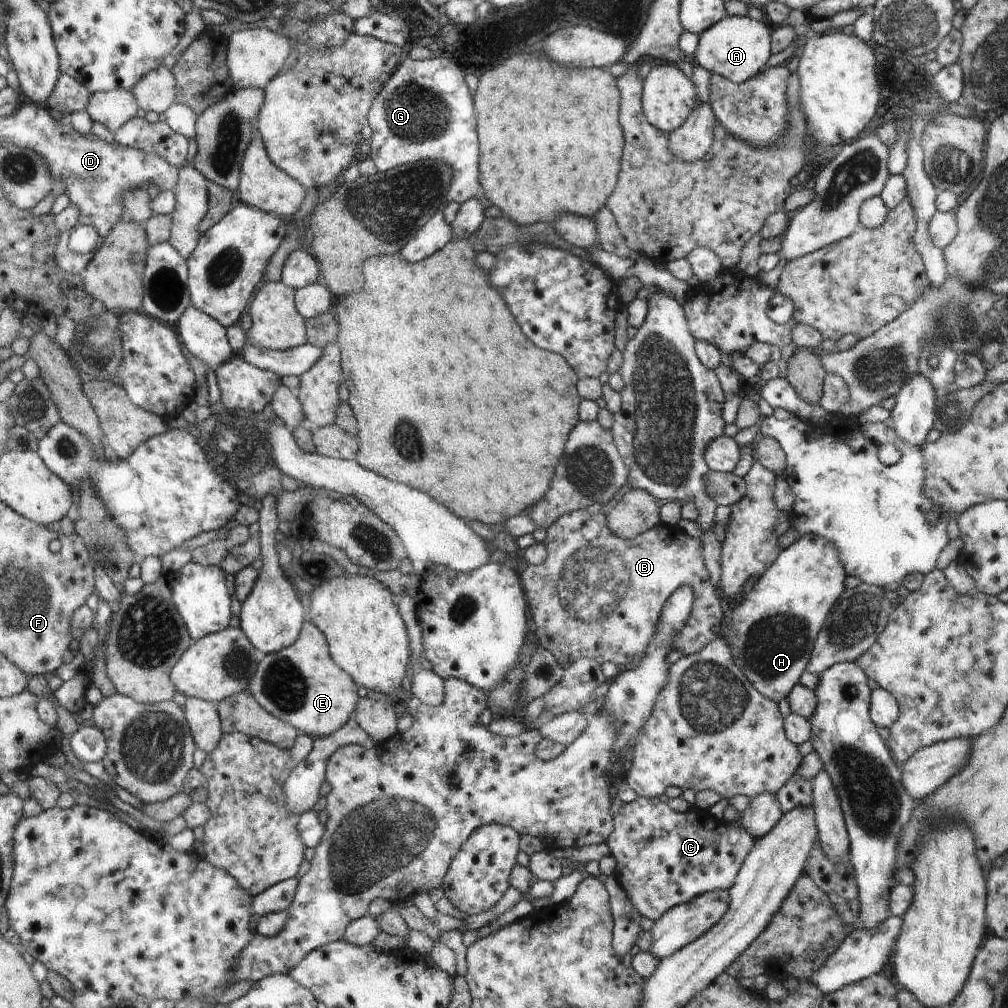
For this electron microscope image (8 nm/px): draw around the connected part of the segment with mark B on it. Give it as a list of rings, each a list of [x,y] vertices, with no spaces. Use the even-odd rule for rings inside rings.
[[[607,508],[593,515],[586,509],[567,513],[546,530],[543,544],[547,549],[547,558],[538,566],[524,568],[521,573],[531,606],[532,634],[537,638],[538,645],[546,648],[563,670],[582,658],[590,658],[600,664],[614,662],[620,669],[625,669],[626,664],[644,658],[646,648],[658,628],[658,620],[662,616],[666,600],[678,589],[688,586],[694,590],[696,603],[689,621],[677,635],[673,650],[681,652],[683,656],[701,653],[710,640],[714,641],[720,634],[724,608],[705,566],[704,544],[700,538],[691,538],[678,526],[663,524],[637,538],[620,538],[610,531],[608,521]],[[596,614],[600,616],[598,622],[594,620]]]

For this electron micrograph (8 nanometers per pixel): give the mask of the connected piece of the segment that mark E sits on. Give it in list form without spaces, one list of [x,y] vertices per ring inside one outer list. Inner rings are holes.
[[[309,620],[294,645],[262,658],[249,692],[266,712],[313,740],[337,733],[349,722],[358,702],[352,676],[333,662],[324,632]]]

